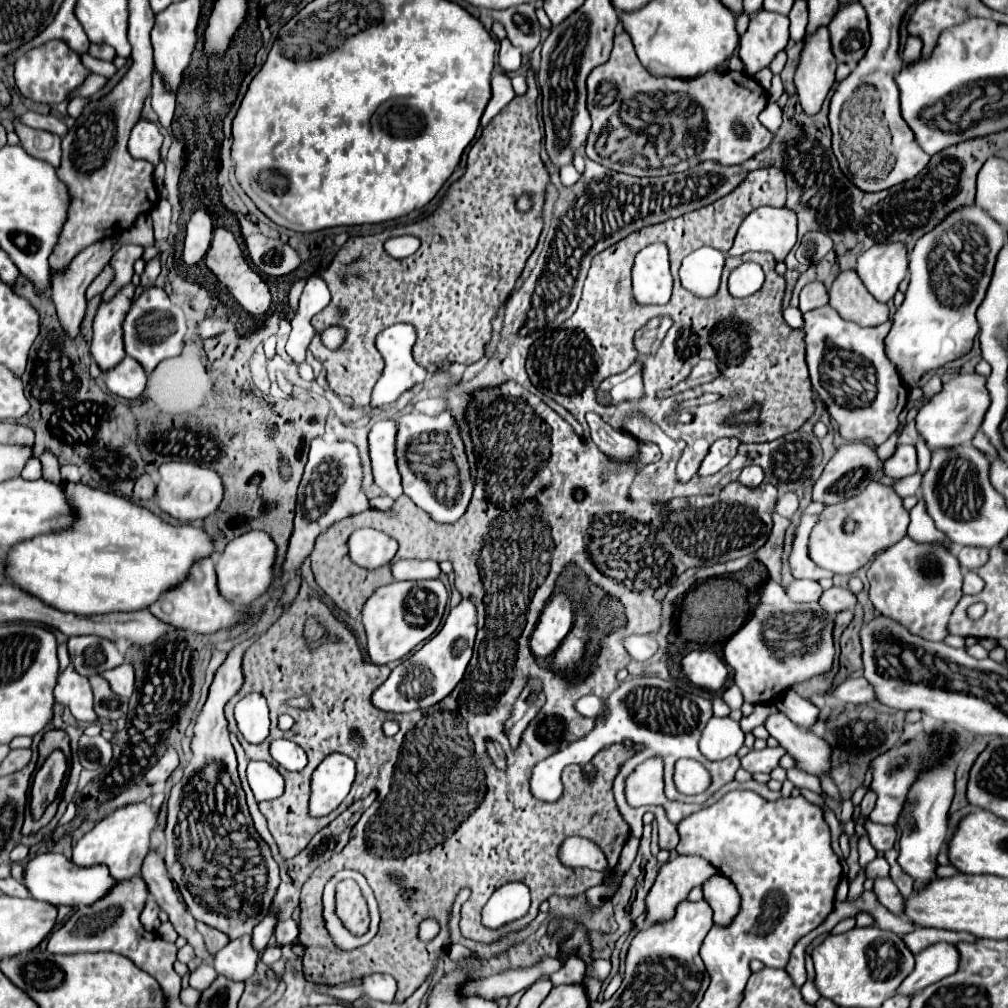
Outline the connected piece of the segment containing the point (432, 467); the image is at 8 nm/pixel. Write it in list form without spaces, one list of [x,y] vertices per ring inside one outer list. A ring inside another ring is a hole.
[[[408,413],[400,415],[396,425],[396,463],[402,477],[404,495],[408,495],[438,523],[458,521],[470,503],[474,481],[470,479],[468,459],[464,455],[464,445],[454,419],[450,413],[440,413],[438,417]]]

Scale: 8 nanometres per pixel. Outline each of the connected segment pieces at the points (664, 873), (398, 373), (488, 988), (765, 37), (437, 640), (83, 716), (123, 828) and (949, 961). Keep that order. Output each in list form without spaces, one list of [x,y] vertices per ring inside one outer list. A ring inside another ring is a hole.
[[[678,855],[664,863],[646,897],[646,921],[660,923],[660,919],[670,919],[670,915],[674,915],[674,907],[688,897],[690,889],[702,885],[714,873],[718,873],[718,869],[698,855]]]
[[[396,323],[386,327],[376,335],[376,347],[382,353],[382,359],[386,363],[382,377],[378,380],[373,388],[371,395],[372,408],[382,407],[394,403],[404,391],[412,389],[414,385],[420,385],[426,377],[426,371],[412,359],[412,325],[408,323]]]
[[[542,957],[536,965],[530,967],[520,967],[520,969],[508,969],[504,973],[488,975],[474,979],[470,983],[464,983],[460,987],[462,997],[484,997],[484,999],[500,999],[500,997],[510,997],[518,991],[528,989],[534,981],[540,977],[552,975],[558,971],[562,965],[558,959],[552,957]]]
[[[760,9],[750,15],[748,31],[740,37],[740,59],[750,75],[770,65],[774,55],[788,43],[788,17]]]
[[[462,599],[460,605],[456,605],[450,611],[438,635],[428,639],[422,649],[418,649],[410,659],[402,661],[392,669],[390,677],[374,693],[372,697],[374,705],[378,709],[392,713],[408,713],[414,709],[434,707],[436,703],[440,703],[446,695],[452,693],[452,689],[464,677],[466,665],[472,657],[474,637],[476,637],[476,607],[468,599]]]
[[[68,667],[66,671],[60,673],[58,685],[54,689],[54,697],[56,703],[66,705],[78,721],[86,721],[86,723],[96,721],[96,713],[92,709],[90,683],[86,677],[78,675],[74,667]]]
[[[148,801],[142,803],[130,803],[126,807],[116,809],[106,819],[94,825],[86,835],[78,839],[74,845],[72,863],[76,867],[92,867],[92,865],[106,865],[110,871],[110,877],[114,881],[132,879],[140,873],[142,859],[146,857],[148,845],[150,845],[150,831],[156,827],[156,811],[150,807]]]
[[[934,943],[916,955],[914,971],[904,979],[898,993],[914,995],[920,989],[952,975],[958,969],[960,953],[952,943]]]

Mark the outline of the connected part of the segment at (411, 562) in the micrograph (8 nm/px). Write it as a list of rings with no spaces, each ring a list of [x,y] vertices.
[[[402,559],[398,563],[390,563],[390,571],[396,581],[436,579],[440,575],[440,567],[436,561],[418,561],[418,559]]]

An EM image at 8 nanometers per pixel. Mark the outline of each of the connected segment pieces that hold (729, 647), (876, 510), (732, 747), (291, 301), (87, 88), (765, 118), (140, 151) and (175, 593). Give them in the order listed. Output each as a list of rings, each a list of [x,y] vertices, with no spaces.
[[[768,581],[760,589],[760,603],[754,609],[754,615],[724,643],[722,659],[734,671],[734,683],[740,687],[744,701],[748,703],[774,703],[782,691],[786,691],[794,683],[808,681],[814,675],[826,673],[832,667],[834,659],[834,643],[832,643],[834,615],[822,611],[818,603],[794,603],[786,599],[784,589]]]
[[[870,483],[870,487],[866,487],[860,495],[830,505],[820,513],[818,523],[810,531],[808,557],[822,569],[852,575],[874,555],[898,543],[898,539],[906,535],[906,527],[908,511],[902,507],[902,499],[894,491],[890,491],[890,487]]]
[[[712,717],[702,731],[700,751],[710,761],[720,761],[736,755],[744,745],[744,733],[730,717]]]
[[[298,279],[296,283],[292,283],[290,291],[288,291],[288,307],[294,311],[298,305],[299,296],[303,291],[303,287],[306,284],[306,279]]]
[[[90,75],[90,77],[86,79],[86,83],[84,83],[72,97],[78,97],[78,95],[82,95],[82,97],[92,97],[92,95],[98,93],[106,83],[108,83],[106,77],[102,77],[102,75]]]
[[[768,103],[758,119],[768,131],[778,131],[778,123],[782,123],[782,109],[776,103]]]
[[[140,119],[130,133],[128,141],[130,155],[134,155],[136,159],[150,159],[150,163],[156,165],[160,161],[160,145],[162,133],[158,125],[148,119]]]
[[[200,559],[192,565],[186,579],[178,583],[176,587],[164,591],[150,607],[148,611],[160,619],[166,625],[172,625],[176,629],[186,629],[194,633],[216,633],[218,629],[230,627],[238,621],[242,621],[246,615],[238,611],[238,607],[230,607],[222,595],[218,595],[216,587],[216,573],[214,573],[214,561],[212,559]]]

